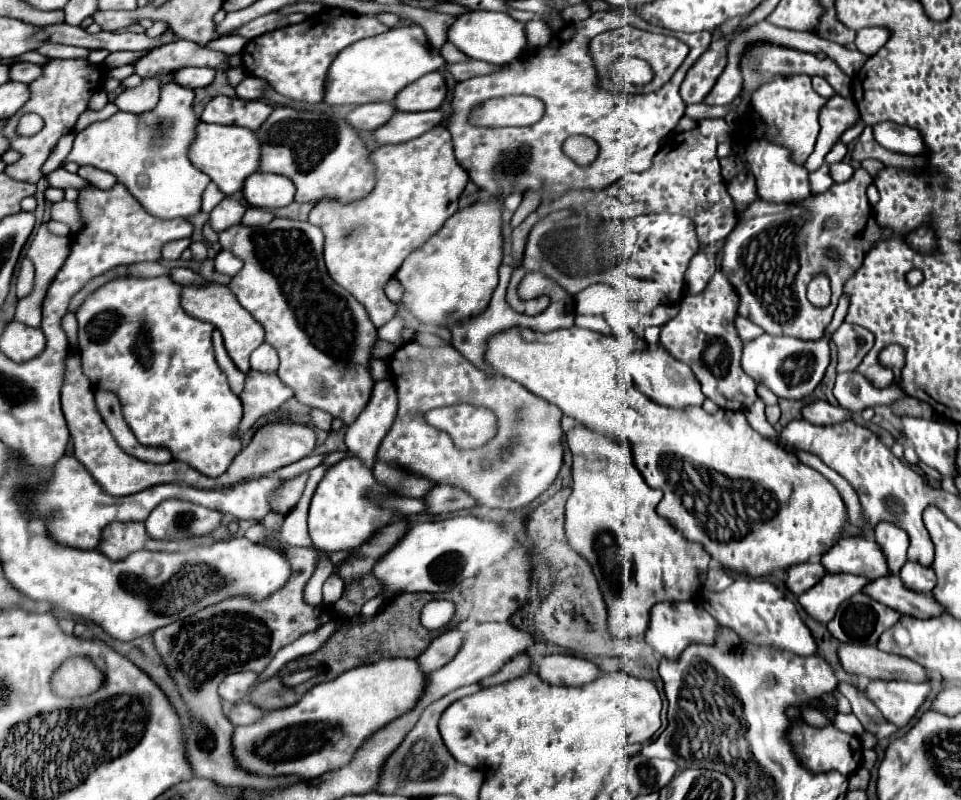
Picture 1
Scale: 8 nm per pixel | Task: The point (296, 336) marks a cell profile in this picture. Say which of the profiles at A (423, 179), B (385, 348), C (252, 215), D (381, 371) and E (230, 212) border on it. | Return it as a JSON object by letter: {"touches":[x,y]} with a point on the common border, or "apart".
{"A":{"touches":[337,282]},"B":{"touches":[371,347]},"C":{"touches":[258,225]},"D":{"touches":[369,370]},"E":{"touches":[229,226]}}

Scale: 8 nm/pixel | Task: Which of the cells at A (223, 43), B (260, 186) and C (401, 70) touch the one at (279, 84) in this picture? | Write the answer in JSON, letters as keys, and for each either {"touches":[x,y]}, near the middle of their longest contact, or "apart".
{"A":{"touches":[244,47]},"B":"apart","C":{"touches":[339,52]}}

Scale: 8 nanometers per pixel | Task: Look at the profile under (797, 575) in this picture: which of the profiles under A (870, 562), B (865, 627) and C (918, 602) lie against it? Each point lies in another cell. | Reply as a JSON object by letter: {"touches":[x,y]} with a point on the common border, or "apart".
{"A":{"touches":[822,566]},"B":"apart","C":"apart"}

